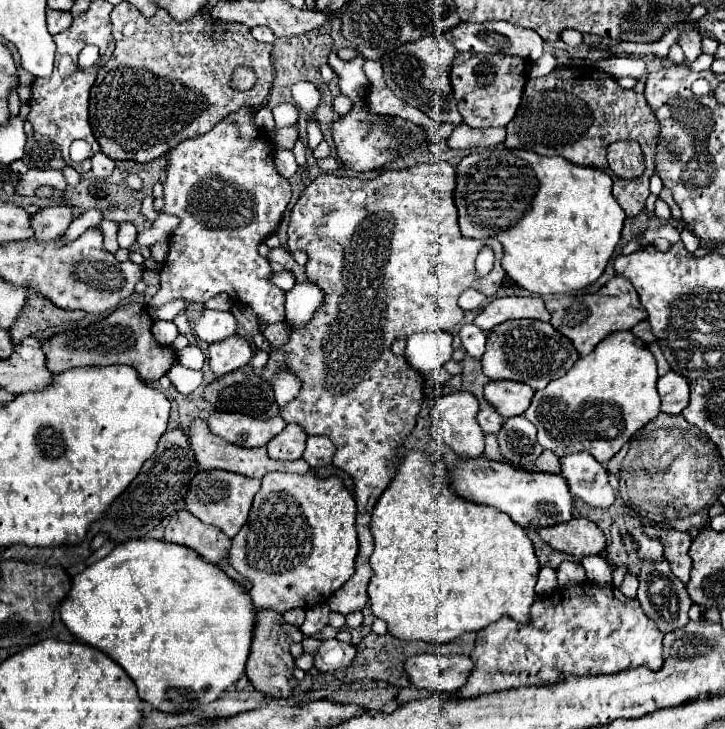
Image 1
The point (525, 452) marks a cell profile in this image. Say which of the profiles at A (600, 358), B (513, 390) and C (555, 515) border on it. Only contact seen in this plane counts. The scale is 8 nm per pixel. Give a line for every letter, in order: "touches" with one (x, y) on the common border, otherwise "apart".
A: touches (536, 431)
B: touches (514, 415)
C: touches (515, 465)

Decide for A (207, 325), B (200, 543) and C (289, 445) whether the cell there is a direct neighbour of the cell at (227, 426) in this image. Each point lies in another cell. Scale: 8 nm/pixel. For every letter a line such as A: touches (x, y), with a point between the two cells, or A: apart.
A: apart
B: apart
C: touches (276, 435)

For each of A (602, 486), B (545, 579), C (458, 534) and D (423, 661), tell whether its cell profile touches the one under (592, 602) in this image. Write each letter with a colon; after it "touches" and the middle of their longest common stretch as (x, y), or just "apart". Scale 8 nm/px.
A: apart
B: touches (548, 595)
C: touches (511, 617)
D: touches (470, 673)

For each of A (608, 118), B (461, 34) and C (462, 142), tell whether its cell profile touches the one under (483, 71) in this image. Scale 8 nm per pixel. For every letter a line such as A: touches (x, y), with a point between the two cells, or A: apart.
A: touches (519, 103)
B: touches (497, 52)
C: touches (483, 127)

